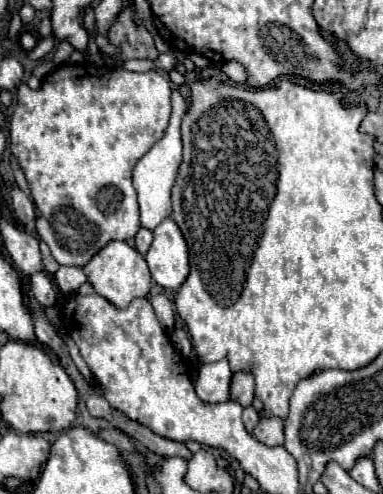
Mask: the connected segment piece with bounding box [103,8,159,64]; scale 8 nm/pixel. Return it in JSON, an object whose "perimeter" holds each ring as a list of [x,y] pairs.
{"perimeter":[[[125,8],[119,14],[119,18],[113,22],[107,38],[109,38],[109,42],[121,46],[121,58],[105,58],[103,56],[103,60],[107,64],[117,64],[127,58],[155,60],[159,56],[159,52],[155,50],[155,44],[153,44],[153,36],[143,26],[137,26],[133,22],[131,8]]]}

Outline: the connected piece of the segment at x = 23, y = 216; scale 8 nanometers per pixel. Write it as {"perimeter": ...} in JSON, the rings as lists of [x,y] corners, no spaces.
{"perimeter":[[[15,186],[11,192],[11,204],[13,204],[13,212],[15,212],[17,220],[23,222],[25,228],[33,228],[35,226],[35,212],[33,212],[33,202],[31,202],[29,194]]]}

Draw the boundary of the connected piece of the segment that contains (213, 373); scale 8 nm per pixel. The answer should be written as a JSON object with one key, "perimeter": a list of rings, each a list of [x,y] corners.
{"perimeter":[[[227,360],[203,364],[195,382],[197,396],[205,402],[227,402],[231,398],[231,376]]]}

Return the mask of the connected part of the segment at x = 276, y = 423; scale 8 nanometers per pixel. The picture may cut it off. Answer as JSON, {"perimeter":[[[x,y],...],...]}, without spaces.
{"perimeter":[[[261,416],[259,424],[253,430],[253,436],[265,446],[281,446],[283,436],[283,420],[277,416]]]}

